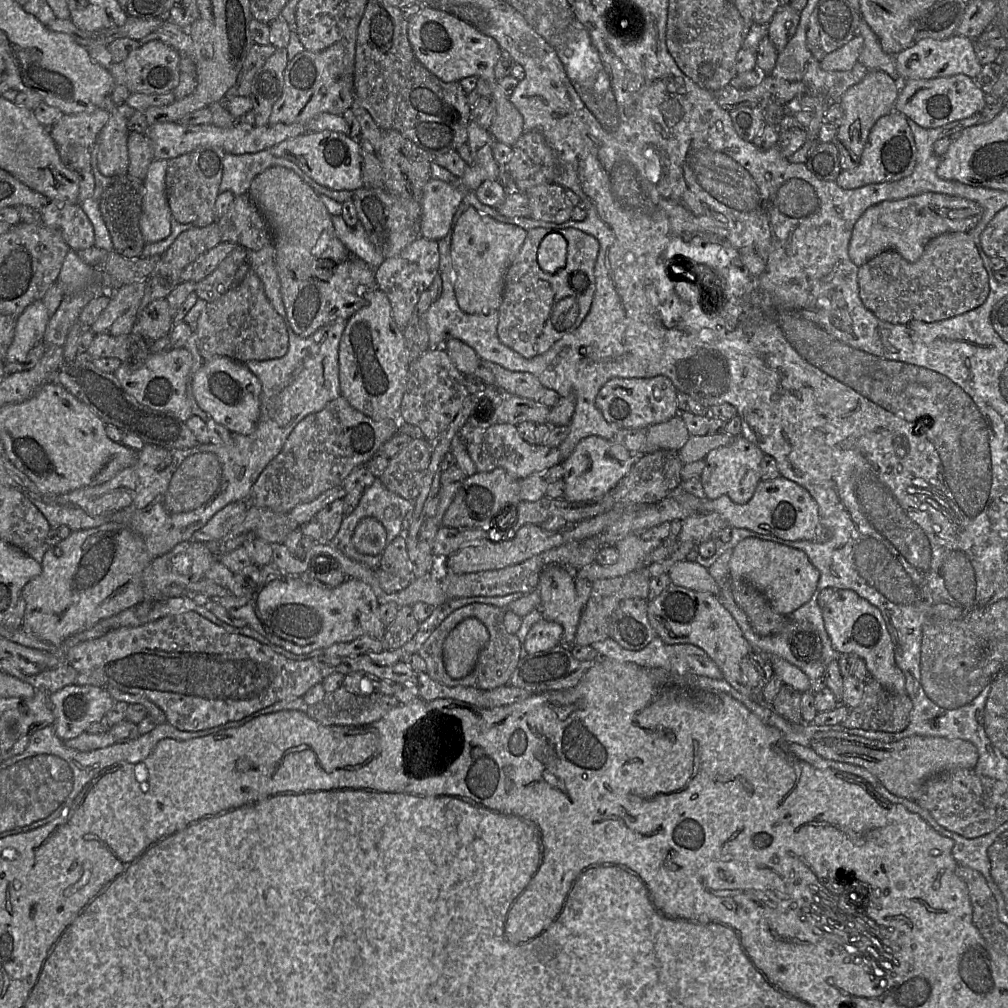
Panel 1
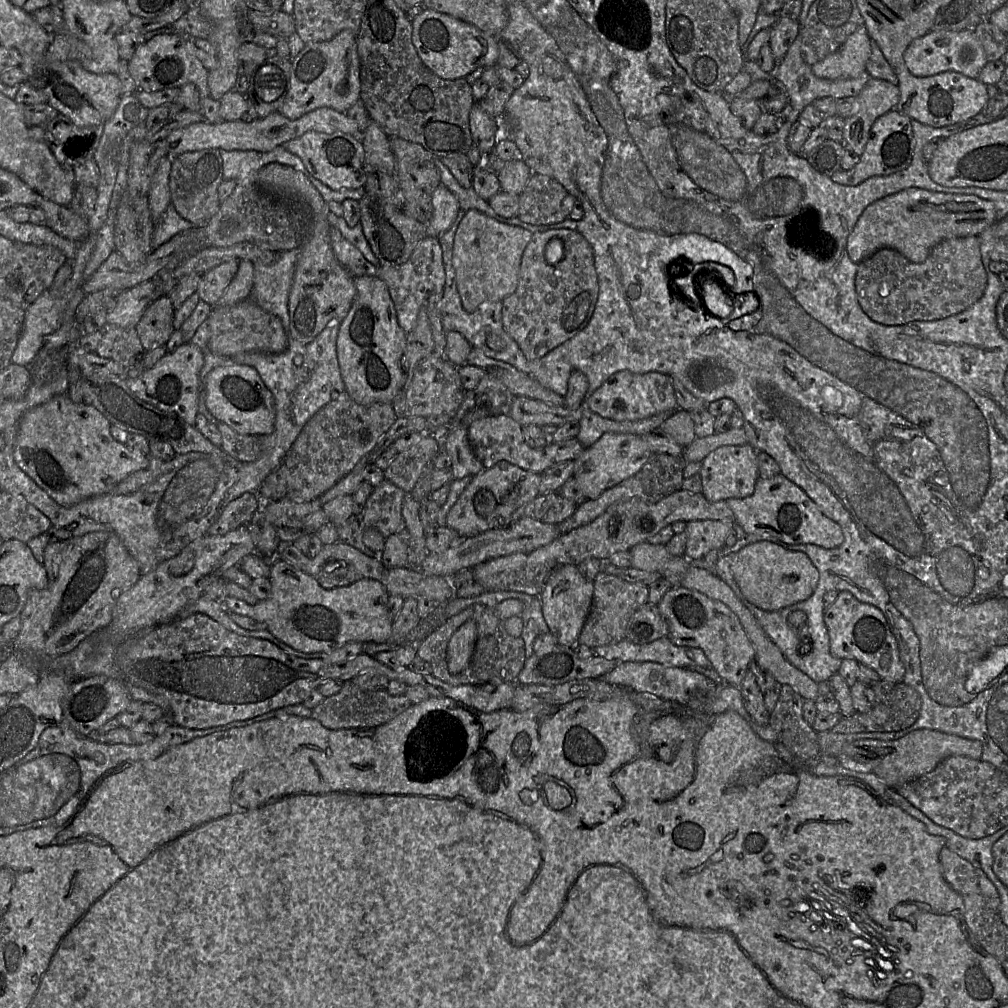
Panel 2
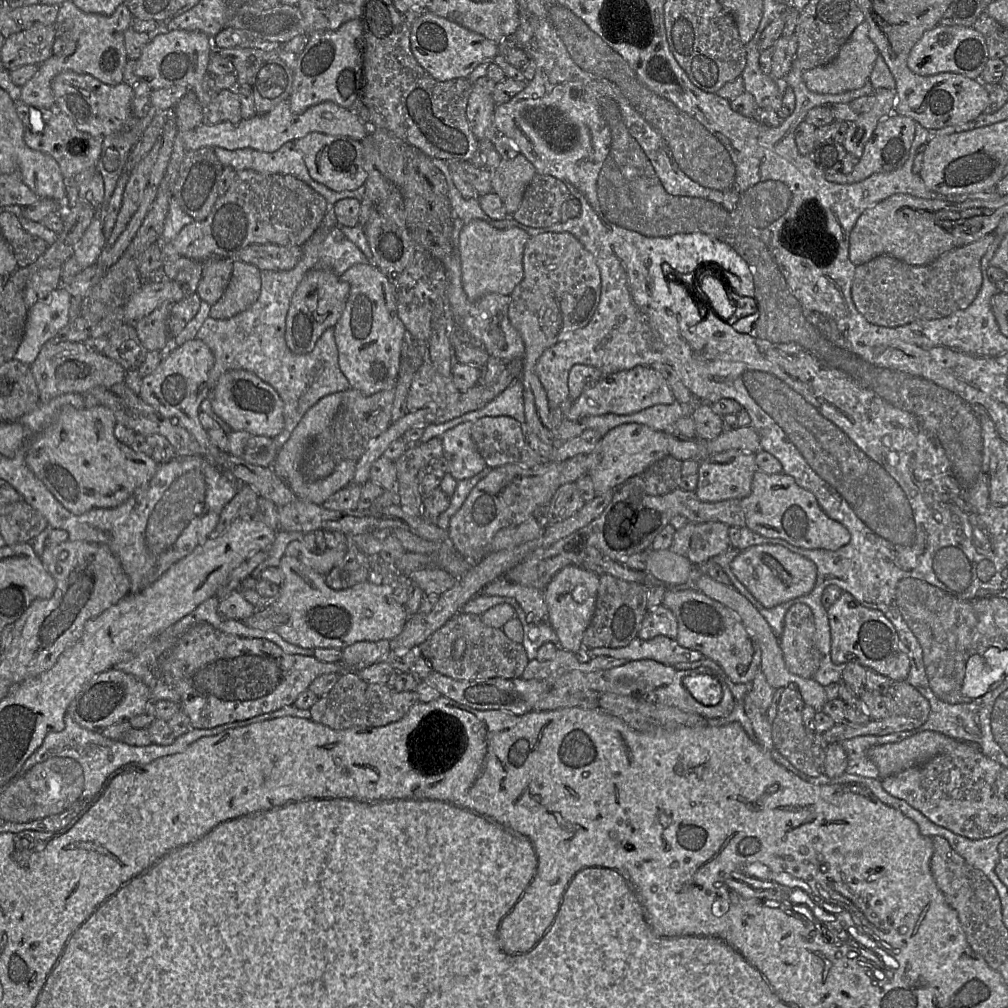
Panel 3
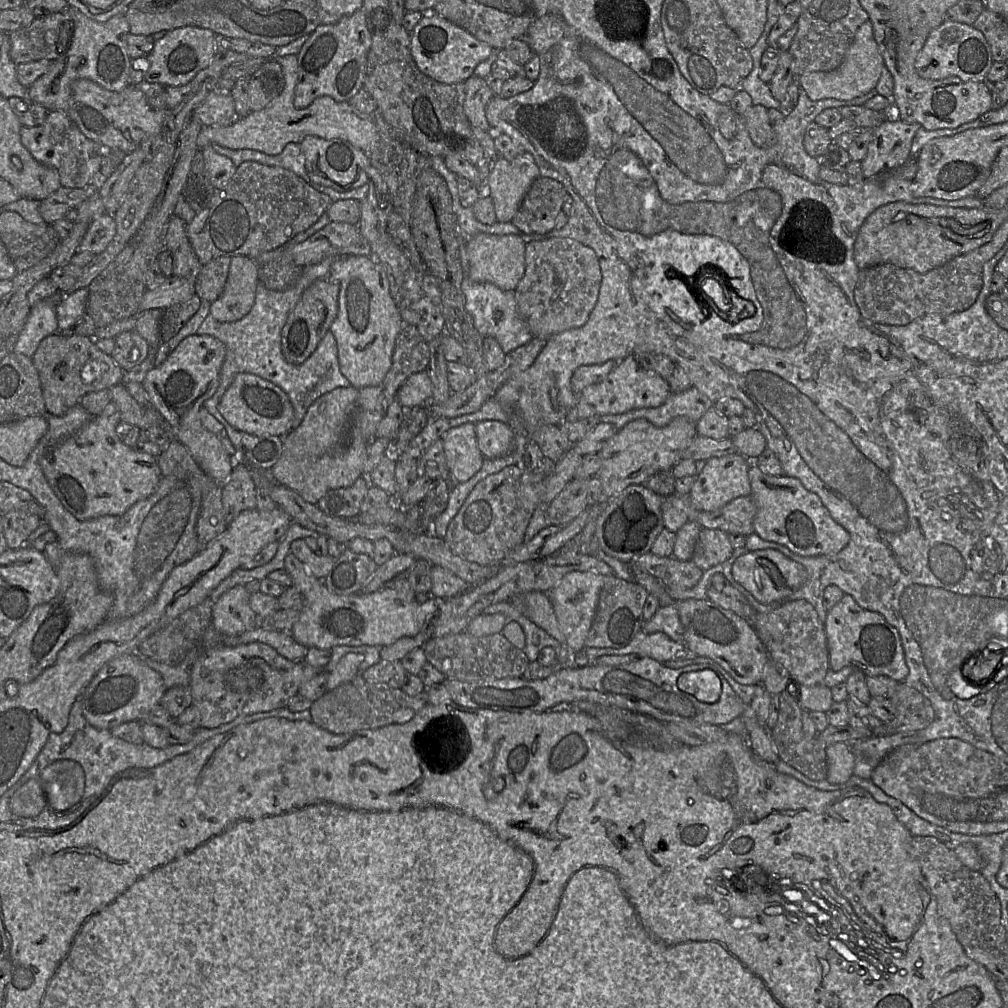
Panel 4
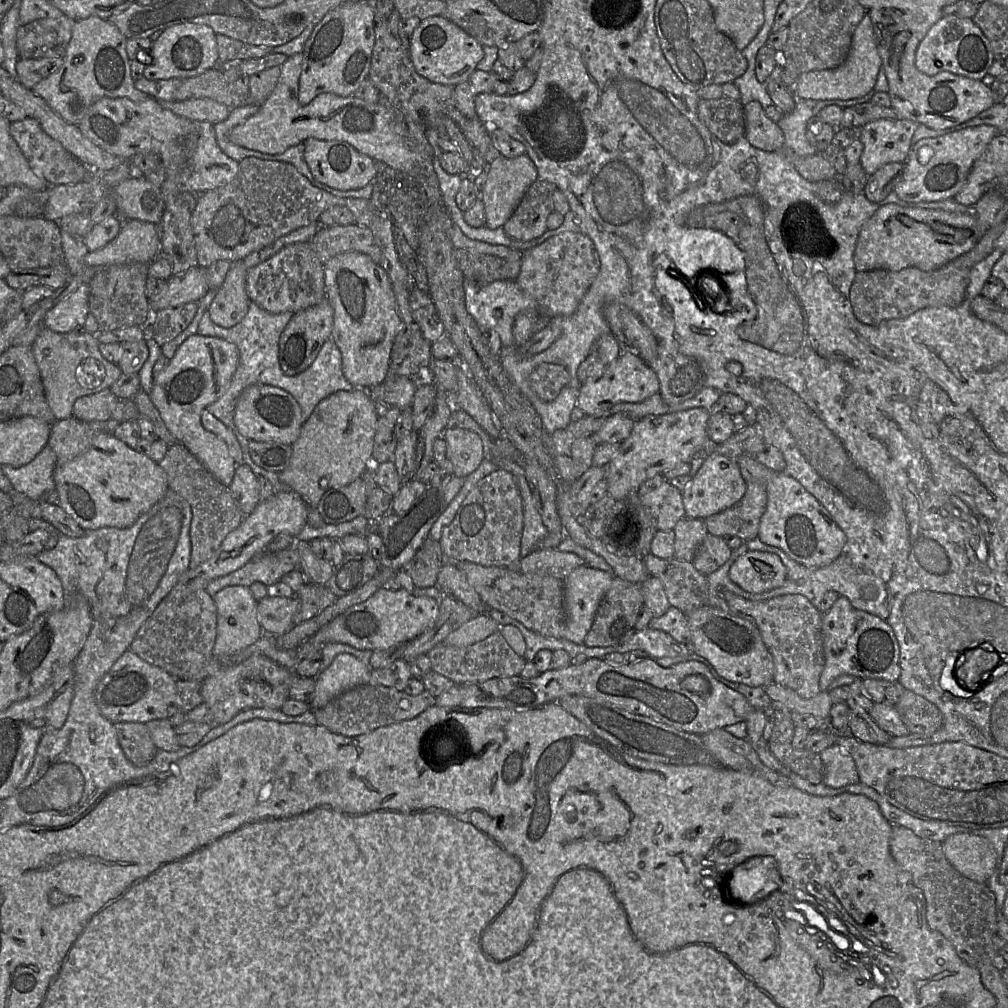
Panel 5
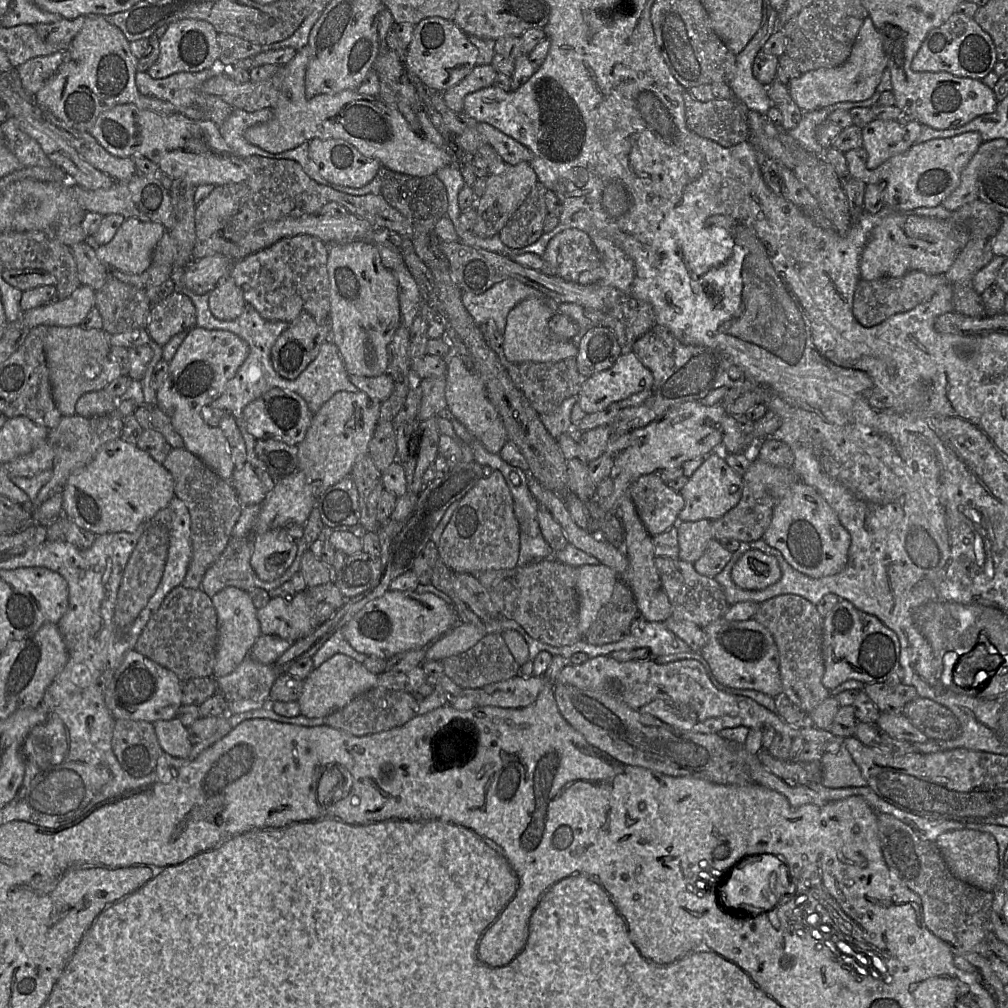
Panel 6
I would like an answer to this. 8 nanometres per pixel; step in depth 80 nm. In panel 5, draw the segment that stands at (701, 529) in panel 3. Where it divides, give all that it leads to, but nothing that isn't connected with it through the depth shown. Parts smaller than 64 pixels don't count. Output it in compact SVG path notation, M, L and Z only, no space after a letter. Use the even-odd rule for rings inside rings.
M707 534L692 561L695 568L705 576L718 570L731 557L732 549L720 536Z

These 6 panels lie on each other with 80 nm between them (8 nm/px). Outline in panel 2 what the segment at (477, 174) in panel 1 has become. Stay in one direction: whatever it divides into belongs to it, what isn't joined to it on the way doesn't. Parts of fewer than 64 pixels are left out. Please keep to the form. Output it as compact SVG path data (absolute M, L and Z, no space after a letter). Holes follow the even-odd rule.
M442 183L432 194L432 214L426 225L427 236L440 237L455 221L460 206L456 196Z

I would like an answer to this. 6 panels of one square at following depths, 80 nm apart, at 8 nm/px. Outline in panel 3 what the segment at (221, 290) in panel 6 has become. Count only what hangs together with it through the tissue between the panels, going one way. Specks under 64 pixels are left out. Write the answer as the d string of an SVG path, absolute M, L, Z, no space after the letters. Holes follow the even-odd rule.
M233 260L229 284L221 298L210 306L209 315L215 319L228 319L244 312L256 302L260 290L260 270L253 264Z

